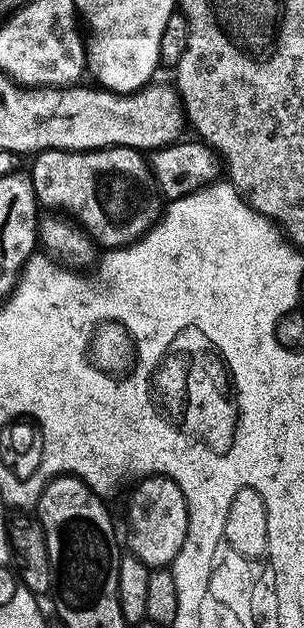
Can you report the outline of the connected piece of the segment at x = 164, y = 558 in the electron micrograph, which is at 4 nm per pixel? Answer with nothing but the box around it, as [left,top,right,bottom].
[127,475,189,569]

